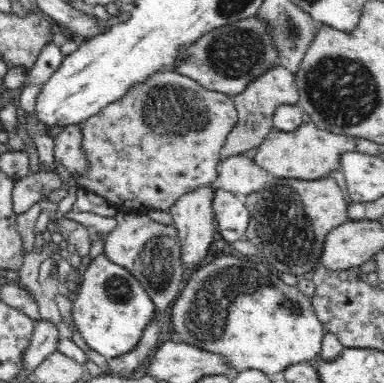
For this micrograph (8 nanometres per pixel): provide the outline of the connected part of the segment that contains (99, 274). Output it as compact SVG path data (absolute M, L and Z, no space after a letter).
M105 254L90 261L77 282L73 300L73 319L81 337L91 349L107 359L133 351L157 310L133 274L111 262Z

